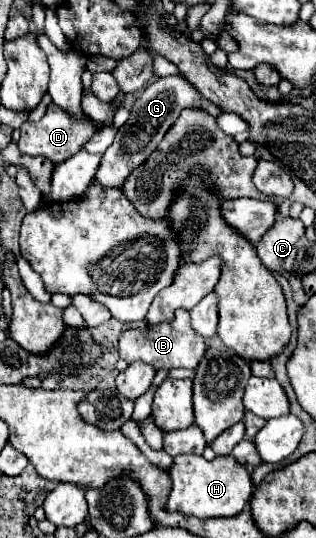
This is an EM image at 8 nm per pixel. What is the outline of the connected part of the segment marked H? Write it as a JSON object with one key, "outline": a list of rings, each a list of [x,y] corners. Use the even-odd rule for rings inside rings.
{"outline":[[[180,455],[174,457],[174,465],[168,473],[172,477],[168,511],[180,511],[184,515],[194,515],[200,519],[238,515],[254,493],[250,471],[244,465],[238,465],[232,455],[214,457],[212,461],[206,461],[202,455]]]}

